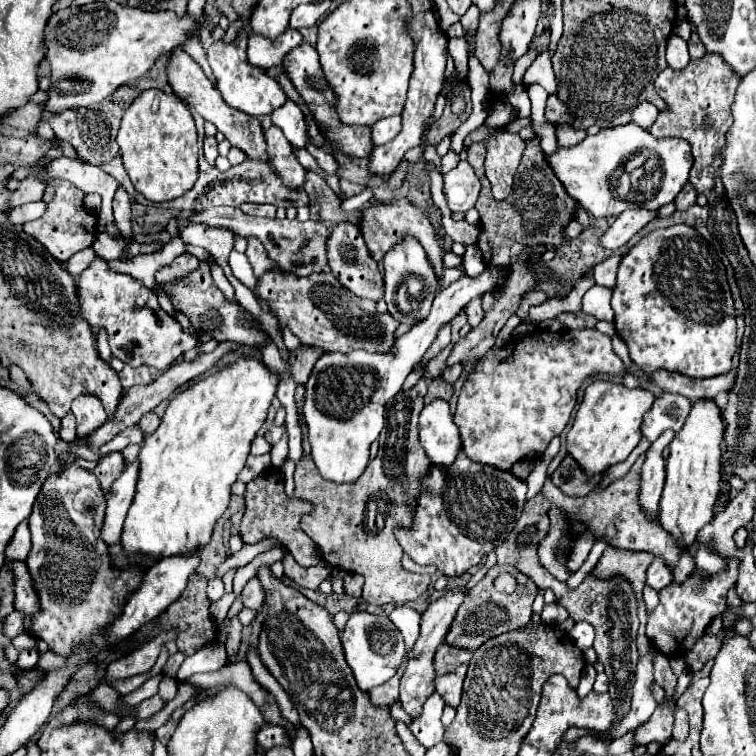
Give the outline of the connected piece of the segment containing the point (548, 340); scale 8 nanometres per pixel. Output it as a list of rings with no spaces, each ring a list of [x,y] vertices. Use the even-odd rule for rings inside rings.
[[[536,329],[502,347],[492,347],[470,367],[458,395],[454,423],[460,429],[464,453],[494,469],[512,469],[520,459],[542,457],[552,437],[568,425],[580,385],[596,373],[626,375],[622,359],[612,349],[612,339],[596,329],[562,333]]]

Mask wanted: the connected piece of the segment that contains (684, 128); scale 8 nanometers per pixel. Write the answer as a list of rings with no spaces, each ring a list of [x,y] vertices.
[[[706,53],[698,61],[690,61],[684,69],[664,69],[656,81],[656,93],[666,101],[668,109],[658,113],[656,123],[650,127],[650,133],[658,139],[662,137],[680,137],[690,143],[694,167],[690,171],[690,183],[698,193],[708,193],[714,187],[716,171],[722,165],[722,145],[726,145],[726,133],[732,125],[730,105],[740,77],[718,57],[718,53]]]

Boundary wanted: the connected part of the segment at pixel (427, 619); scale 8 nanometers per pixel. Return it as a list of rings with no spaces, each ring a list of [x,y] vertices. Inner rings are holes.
[[[458,587],[458,589],[452,589],[452,591],[444,593],[438,601],[430,603],[428,609],[422,613],[420,637],[418,637],[414,649],[408,653],[408,663],[406,663],[404,675],[400,677],[400,703],[402,703],[402,709],[410,717],[418,717],[420,711],[422,711],[424,701],[434,693],[434,679],[436,679],[434,653],[436,653],[438,645],[444,643],[444,637],[446,637],[446,633],[448,633],[448,629],[450,629],[462,601],[464,601],[464,591],[462,591],[462,587]]]

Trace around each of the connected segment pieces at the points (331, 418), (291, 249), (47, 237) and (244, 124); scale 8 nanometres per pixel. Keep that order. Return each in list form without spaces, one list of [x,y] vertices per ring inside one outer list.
[[[494,267],[486,269],[476,279],[462,275],[450,287],[436,293],[430,315],[420,325],[412,327],[410,333],[402,335],[390,353],[368,353],[362,349],[350,353],[322,353],[310,373],[310,379],[306,381],[306,399],[302,411],[308,425],[312,459],[326,481],[352,483],[364,473],[370,457],[370,445],[384,427],[384,407],[388,399],[402,389],[404,379],[422,359],[440,325],[452,321],[470,299],[482,297],[494,289],[500,291],[500,287],[506,285],[508,275],[510,269],[502,271],[500,275],[500,269]]]
[[[210,207],[210,209],[202,209],[202,213],[194,213],[186,219],[188,223],[202,223],[208,227],[224,227],[234,231],[236,235],[242,237],[258,237],[266,251],[268,257],[276,263],[282,265],[282,269],[286,269],[288,273],[294,273],[298,277],[306,277],[312,273],[320,273],[322,267],[328,263],[326,259],[326,239],[330,235],[330,229],[324,227],[320,221],[290,221],[290,219],[264,219],[264,217],[252,217],[242,213],[238,207]]]
[[[52,179],[48,185],[52,185],[56,189],[56,195],[54,195],[52,203],[48,203],[46,213],[40,219],[36,219],[32,223],[24,223],[22,229],[30,237],[34,237],[54,259],[66,261],[74,253],[92,245],[92,241],[96,237],[96,215],[86,211],[84,203],[82,203],[84,201],[84,191],[80,191],[72,183],[64,183],[64,187],[60,187],[60,181]]]
[[[172,51],[172,61],[168,65],[168,81],[170,81],[170,87],[174,89],[174,93],[182,101],[186,101],[186,105],[190,109],[200,113],[206,121],[214,123],[216,129],[220,133],[224,133],[224,137],[230,141],[232,147],[238,147],[240,151],[244,151],[248,159],[266,161],[266,141],[264,141],[264,129],[260,125],[260,119],[250,117],[238,109],[232,109],[230,105],[226,105],[222,101],[222,95],[218,93],[218,89],[214,89],[210,79],[204,75],[200,65],[190,55],[186,55],[184,51]]]

